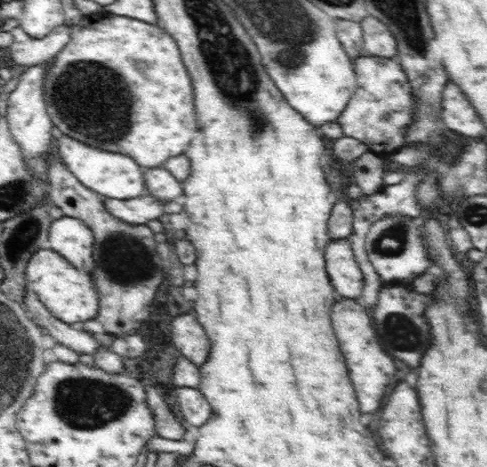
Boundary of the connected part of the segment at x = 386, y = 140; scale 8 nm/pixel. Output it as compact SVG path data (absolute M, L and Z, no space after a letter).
M359 56L352 60L356 75L356 90L338 115L336 122L342 127L343 135L364 143L369 151L377 155L390 155L404 145L404 131L414 122L414 102L408 77L399 61L381 56Z

